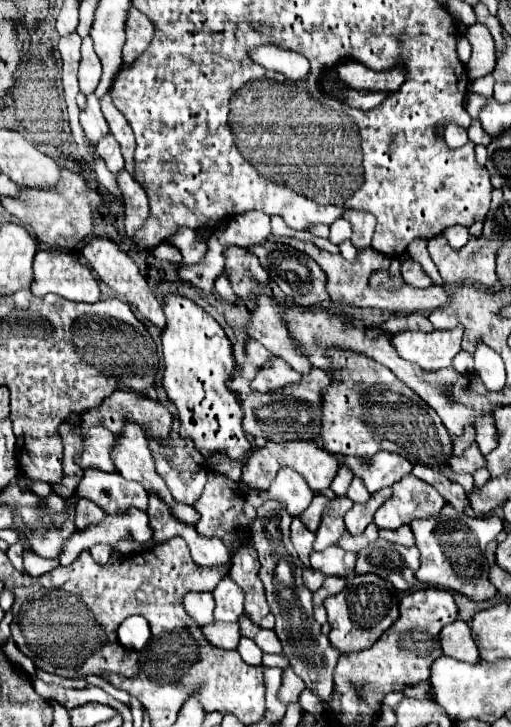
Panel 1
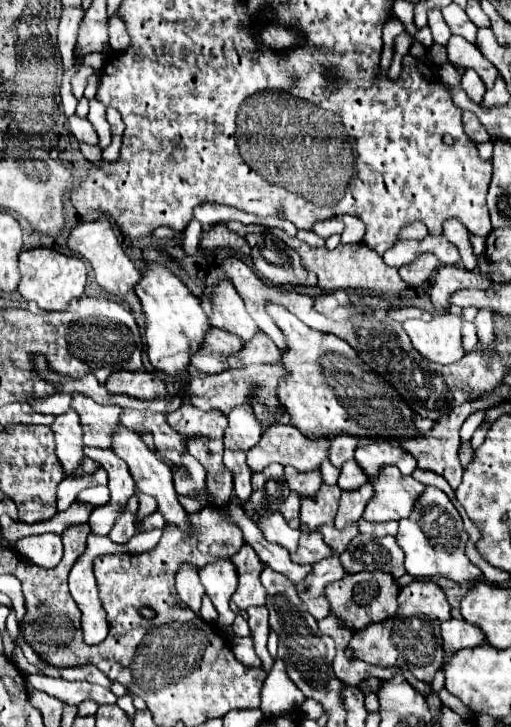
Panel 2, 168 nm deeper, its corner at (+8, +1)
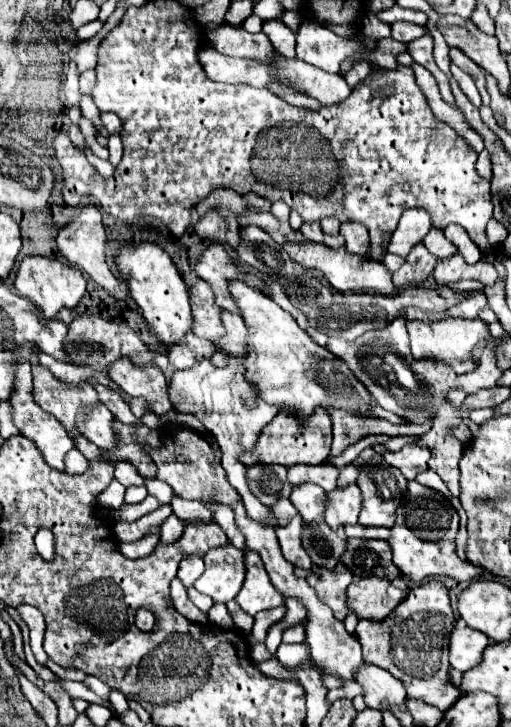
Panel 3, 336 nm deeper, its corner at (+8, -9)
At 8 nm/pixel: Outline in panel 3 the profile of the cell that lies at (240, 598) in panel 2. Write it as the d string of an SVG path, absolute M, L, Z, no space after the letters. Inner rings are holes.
M245 552L245 582L235 602L249 616L255 616L259 610L277 608L283 604L283 596L273 588L257 552Z

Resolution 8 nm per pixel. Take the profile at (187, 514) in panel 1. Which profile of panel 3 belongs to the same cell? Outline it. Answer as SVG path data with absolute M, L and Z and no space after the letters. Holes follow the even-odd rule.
M175 496L171 500L171 508L175 512L175 516L183 522L209 522L209 510L205 508L203 502L197 500L183 500L179 496Z

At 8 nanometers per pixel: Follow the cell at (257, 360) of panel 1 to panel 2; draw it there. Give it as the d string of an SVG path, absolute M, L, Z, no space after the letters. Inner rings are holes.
M209 328L203 340L201 350L191 356L191 366L201 374L219 374L219 370L227 370L227 356L237 352L243 346L243 340L235 334L227 334L225 330Z

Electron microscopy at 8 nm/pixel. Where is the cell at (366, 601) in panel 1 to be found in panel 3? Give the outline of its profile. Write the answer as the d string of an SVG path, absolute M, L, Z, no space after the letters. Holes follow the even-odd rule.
M361 578L357 582L353 582L349 588L347 588L347 606L351 608L351 612L359 618L359 620L385 620L393 608L407 596L407 582L403 578L395 580L395 582L389 582L389 580L383 580L383 578ZM391 592L399 592L399 598L393 598Z

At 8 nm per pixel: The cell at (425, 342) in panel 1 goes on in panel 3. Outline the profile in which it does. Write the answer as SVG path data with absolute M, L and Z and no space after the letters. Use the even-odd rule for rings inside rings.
M445 318L441 322L433 324L423 324L423 322L407 322L407 332L409 332L409 342L411 342L411 352L415 360L427 360L433 358L435 362L443 362L451 366L457 374L471 372L475 368L471 350L477 342L489 338L487 324L483 320L465 320L465 318Z

